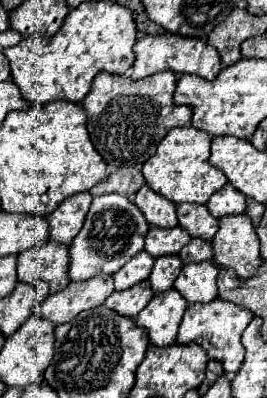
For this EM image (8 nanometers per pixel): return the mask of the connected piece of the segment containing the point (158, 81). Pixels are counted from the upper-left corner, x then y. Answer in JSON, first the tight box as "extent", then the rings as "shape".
{"extent":[83,70,192,168],"shape":[[[163,70],[141,80],[111,72],[99,72],[95,76],[89,94],[83,98],[83,108],[87,110],[87,130],[91,134],[91,142],[107,164],[119,168],[123,164],[133,166],[147,162],[147,158],[155,154],[161,138],[169,132],[171,124],[177,126],[171,118],[180,121],[180,126],[190,122],[192,109],[173,102],[175,84],[177,76],[171,70]]]}

